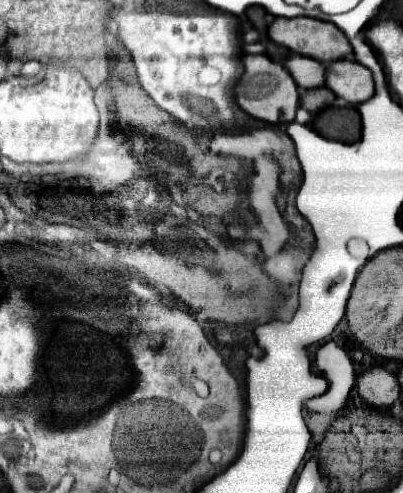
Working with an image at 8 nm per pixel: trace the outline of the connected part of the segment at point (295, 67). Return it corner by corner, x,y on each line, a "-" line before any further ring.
289,54
283,60
283,66
293,76
299,88
319,88
325,84
325,66
319,60
301,54

